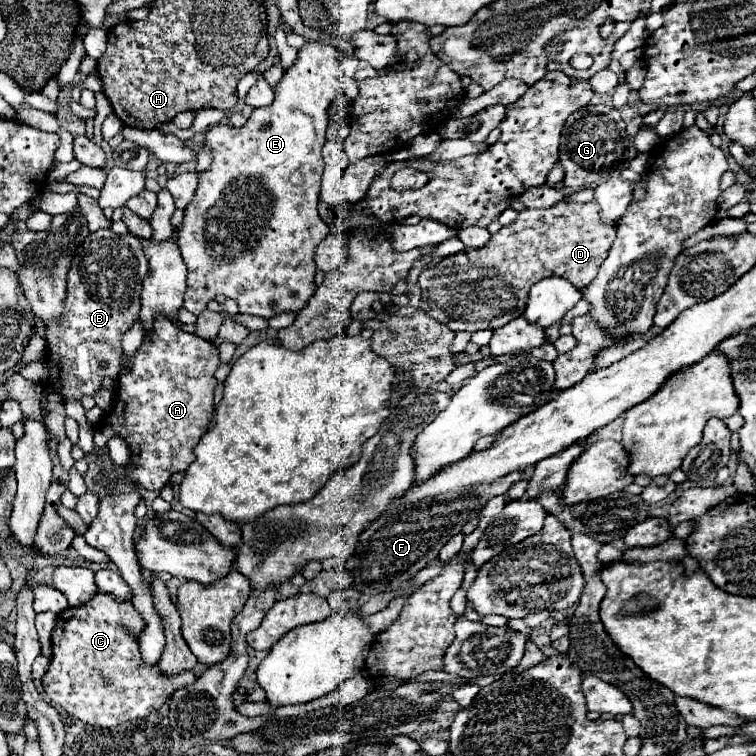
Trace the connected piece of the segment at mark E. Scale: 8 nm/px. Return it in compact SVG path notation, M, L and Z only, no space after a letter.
M307 40L307 44L303 48L299 48L299 54L297 54L297 60L293 62L293 66L289 70L285 70L283 78L279 80L277 84L277 90L275 90L275 102L271 106L265 106L265 108L255 108L251 118L247 120L245 126L241 128L235 128L235 126L225 126L225 124L215 124L211 126L207 132L205 132L205 146L211 150L213 154L213 162L209 166L209 170L205 172L199 172L199 186L195 190L195 196L193 200L189 202L189 206L185 208L185 218L177 230L177 236L179 236L179 250L181 250L181 256L189 268L189 280L187 280L187 292L185 292L185 308L193 314L199 314L205 310L207 302L213 300L217 294L223 294L227 298L233 298L237 300L239 304L239 312L241 314L253 314L253 316L263 316L263 318L271 318L279 312L285 312L285 310L301 310L307 300L311 298L311 294L315 292L315 282L313 282L313 276L315 276L315 264L313 264L313 252L315 252L315 246L327 236L327 224L319 218L317 214L317 200L319 200L319 182L321 182L321 174L323 174L323 156L321 156L321 148L325 144L325 130L327 130L327 108L329 104L341 94L339 90L339 78L344 75L344 67L354 67L350 63L344 64L343 58L345 55L341 53L333 44L325 42L325 40Z

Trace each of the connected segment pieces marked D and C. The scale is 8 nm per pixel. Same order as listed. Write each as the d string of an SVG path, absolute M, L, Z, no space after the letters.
M561 202L539 210L525 208L513 224L503 226L483 248L465 248L425 268L417 278L419 296L421 302L429 304L429 316L447 324L449 330L495 330L523 314L529 288L539 278L565 276L577 288L587 286L595 278L603 258L607 258L613 240L615 224L599 222L595 202Z
M97 592L95 598L91 598L87 604L63 610L57 618L57 626L51 636L53 642L51 666L47 674L41 678L43 690L53 704L59 704L67 714L99 728L115 728L119 724L145 718L157 712L175 690L185 688L197 680L193 672L183 672L177 674L175 678L167 678L159 674L157 666L139 664L137 638L123 634L123 630L117 628L117 622L119 626L131 626L131 630L143 630L143 618L139 618L139 612L131 606L131 602L119 602L117 606L117 602L103 592Z

